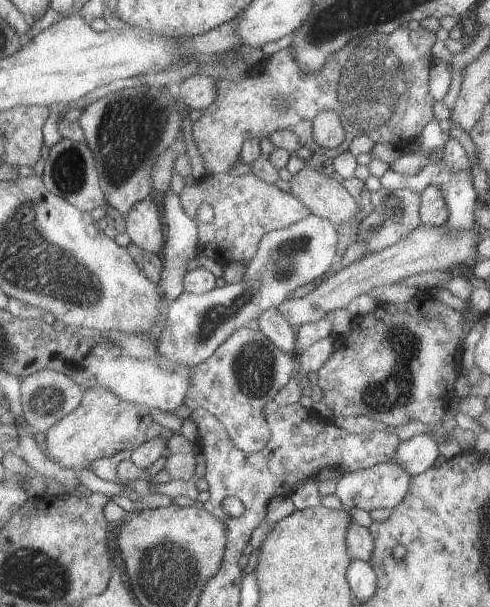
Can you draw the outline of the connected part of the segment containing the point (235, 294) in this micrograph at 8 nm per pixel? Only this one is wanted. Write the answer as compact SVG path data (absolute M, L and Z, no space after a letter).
M311 214L293 226L265 234L260 242L258 255L247 264L247 276L243 282L217 287L203 294L191 294L184 291L178 299L171 303L171 312L167 318L167 328L171 330L171 350L169 350L169 342L165 342L159 348L159 352L165 358L179 362L183 366L197 366L210 359L239 328L249 326L251 320L258 320L259 316L262 316L263 312L269 308L279 308L282 302L289 299L291 292L309 283L319 283L324 280L331 266L338 260L339 230L337 227L338 225L331 220Z

